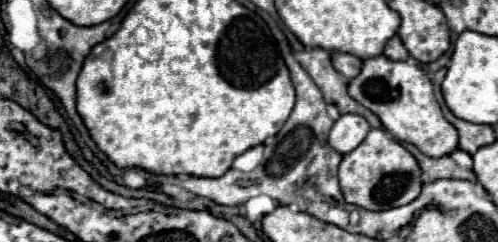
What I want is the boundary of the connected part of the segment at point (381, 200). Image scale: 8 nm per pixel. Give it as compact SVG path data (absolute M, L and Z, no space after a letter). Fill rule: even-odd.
M372 129L354 151L344 155L338 169L338 179L344 199L370 211L406 205L414 201L422 189L422 171L418 161L384 129Z

